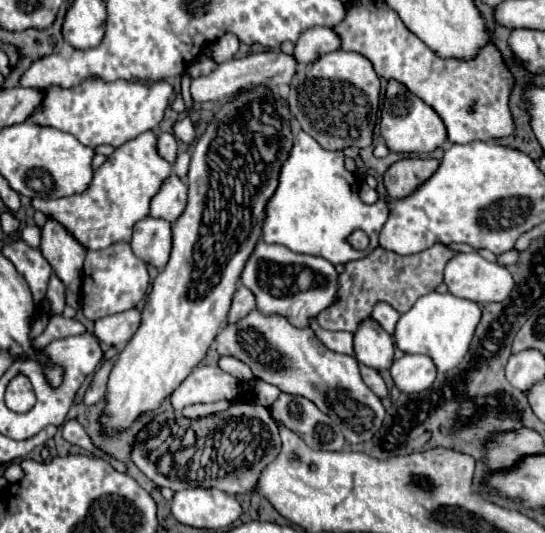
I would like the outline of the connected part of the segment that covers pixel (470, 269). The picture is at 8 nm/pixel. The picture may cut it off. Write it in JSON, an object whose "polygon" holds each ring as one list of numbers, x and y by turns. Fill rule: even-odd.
{"polygon":[[458,253,452,257,444,269,444,283,448,285,448,291,456,297,470,299,476,303,488,303,488,301,504,301,514,289,514,279,510,271,498,263,486,261,478,253]]}

